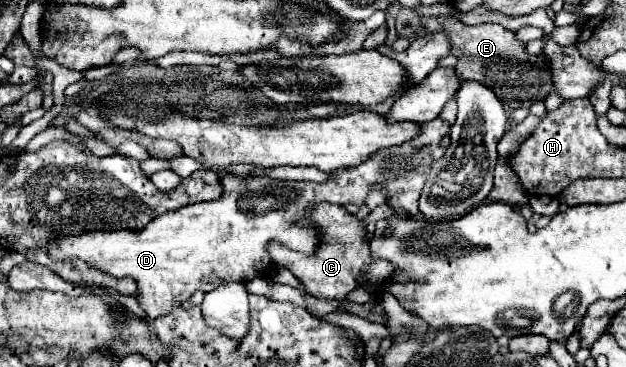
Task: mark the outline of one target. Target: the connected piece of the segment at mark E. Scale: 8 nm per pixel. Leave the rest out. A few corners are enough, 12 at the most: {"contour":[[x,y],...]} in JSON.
{"contour":[[423,17],[445,31],[461,81],[477,79],[509,107],[553,91],[541,57],[495,23]]}

